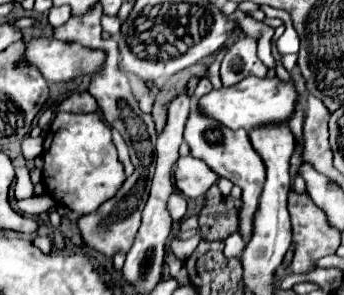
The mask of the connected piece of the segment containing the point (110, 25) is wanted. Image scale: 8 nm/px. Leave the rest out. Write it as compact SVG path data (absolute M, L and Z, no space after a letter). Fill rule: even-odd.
M103 16L103 18L101 18L101 24L103 24L103 32L107 32L109 36L119 34L121 22L117 20L117 16Z

